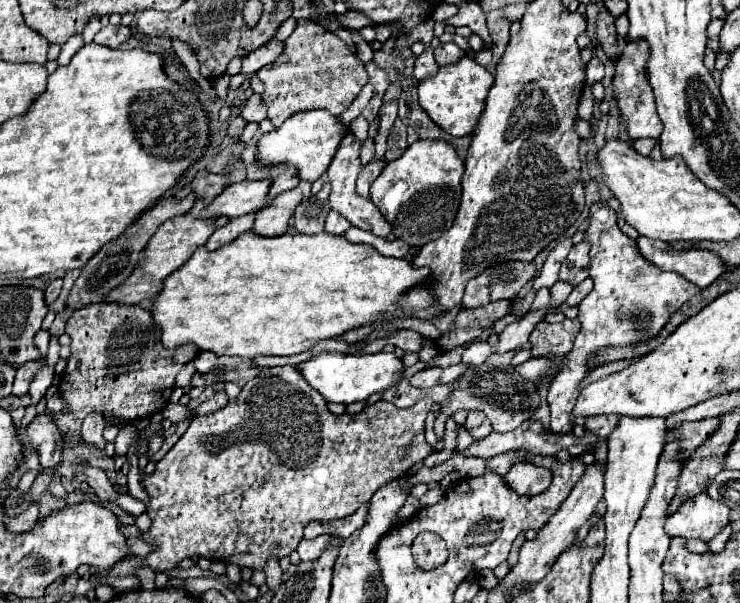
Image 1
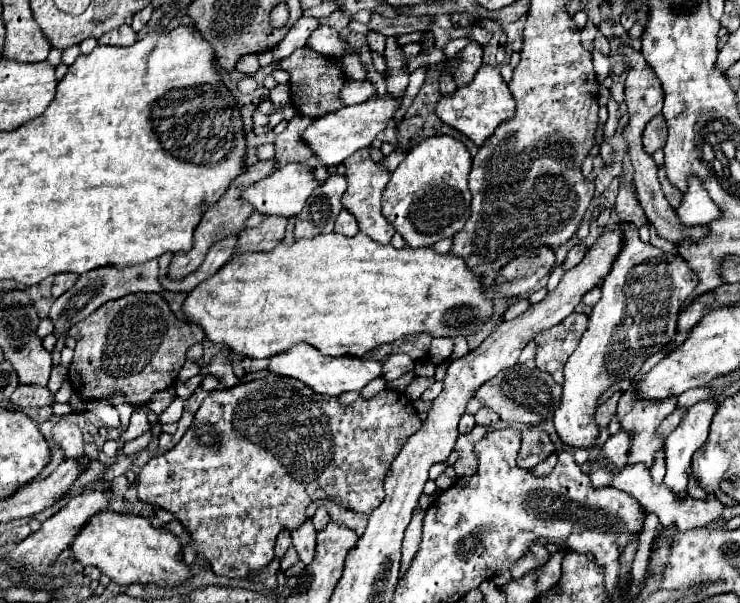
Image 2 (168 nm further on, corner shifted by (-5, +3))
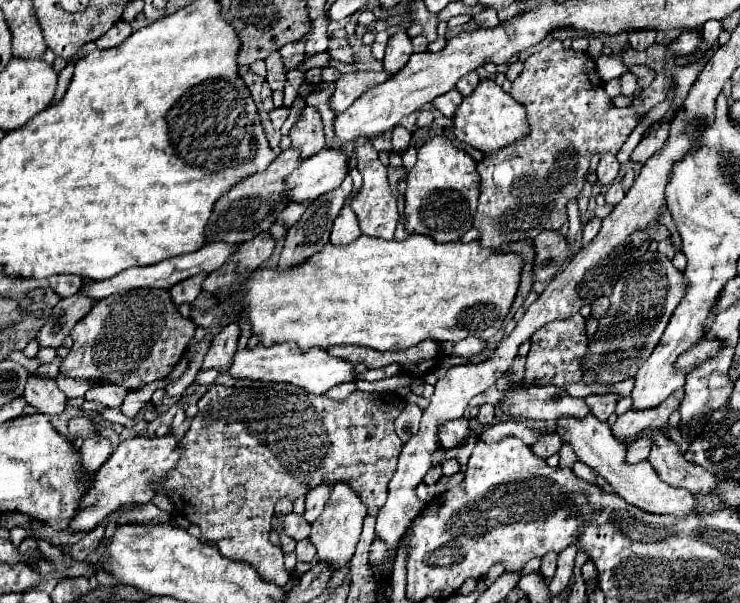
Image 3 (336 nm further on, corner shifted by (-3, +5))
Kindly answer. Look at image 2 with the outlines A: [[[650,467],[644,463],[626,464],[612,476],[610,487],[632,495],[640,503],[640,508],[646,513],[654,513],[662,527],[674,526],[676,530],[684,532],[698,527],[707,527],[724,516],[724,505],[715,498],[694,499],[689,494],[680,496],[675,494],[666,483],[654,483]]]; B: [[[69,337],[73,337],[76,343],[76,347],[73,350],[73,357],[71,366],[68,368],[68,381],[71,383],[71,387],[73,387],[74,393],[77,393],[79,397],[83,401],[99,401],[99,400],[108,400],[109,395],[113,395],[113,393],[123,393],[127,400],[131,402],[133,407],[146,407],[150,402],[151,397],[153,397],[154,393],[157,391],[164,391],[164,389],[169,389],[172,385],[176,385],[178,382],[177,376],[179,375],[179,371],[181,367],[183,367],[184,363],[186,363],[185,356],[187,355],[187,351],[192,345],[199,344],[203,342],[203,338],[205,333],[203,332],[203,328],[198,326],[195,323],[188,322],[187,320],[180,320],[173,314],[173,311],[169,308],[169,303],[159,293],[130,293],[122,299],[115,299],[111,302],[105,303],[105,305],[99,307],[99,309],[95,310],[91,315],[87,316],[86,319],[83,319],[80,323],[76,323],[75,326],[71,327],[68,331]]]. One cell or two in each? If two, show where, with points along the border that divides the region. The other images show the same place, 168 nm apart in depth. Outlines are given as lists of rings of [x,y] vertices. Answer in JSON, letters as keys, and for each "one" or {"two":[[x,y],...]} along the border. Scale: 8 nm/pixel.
{"A":"one","B":"one"}

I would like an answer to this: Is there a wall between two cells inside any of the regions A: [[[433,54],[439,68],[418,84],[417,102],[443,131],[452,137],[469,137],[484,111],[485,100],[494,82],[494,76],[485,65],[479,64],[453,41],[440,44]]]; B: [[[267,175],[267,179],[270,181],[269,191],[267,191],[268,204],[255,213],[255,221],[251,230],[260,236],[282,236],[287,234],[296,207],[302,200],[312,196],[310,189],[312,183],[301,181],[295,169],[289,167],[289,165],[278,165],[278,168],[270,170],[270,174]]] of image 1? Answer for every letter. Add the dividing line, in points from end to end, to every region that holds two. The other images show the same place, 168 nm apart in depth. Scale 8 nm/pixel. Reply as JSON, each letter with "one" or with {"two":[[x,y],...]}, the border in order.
{"A":{"two":[[466,55],[462,55],[456,61],[439,66]]},"B":{"two":[[301,181],[293,188],[278,193],[268,202]]}}

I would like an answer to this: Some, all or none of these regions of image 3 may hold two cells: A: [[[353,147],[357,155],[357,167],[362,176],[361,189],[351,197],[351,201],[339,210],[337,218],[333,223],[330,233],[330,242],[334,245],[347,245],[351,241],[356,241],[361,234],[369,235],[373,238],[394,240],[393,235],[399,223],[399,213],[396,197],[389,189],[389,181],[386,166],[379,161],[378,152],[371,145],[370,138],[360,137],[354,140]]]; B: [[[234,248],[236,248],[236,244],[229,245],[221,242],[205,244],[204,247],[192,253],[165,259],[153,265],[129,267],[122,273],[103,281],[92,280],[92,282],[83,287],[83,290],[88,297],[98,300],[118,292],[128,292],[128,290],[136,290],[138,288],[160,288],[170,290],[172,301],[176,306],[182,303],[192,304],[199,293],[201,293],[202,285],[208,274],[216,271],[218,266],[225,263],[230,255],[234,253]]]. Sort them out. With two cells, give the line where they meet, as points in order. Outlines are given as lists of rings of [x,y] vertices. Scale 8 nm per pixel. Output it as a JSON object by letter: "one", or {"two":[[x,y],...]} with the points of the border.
{"A":{"two":[[349,204],[357,219],[359,230],[362,233]]},"B":{"two":[[208,273],[206,271],[196,272],[179,280],[170,290]]}}

